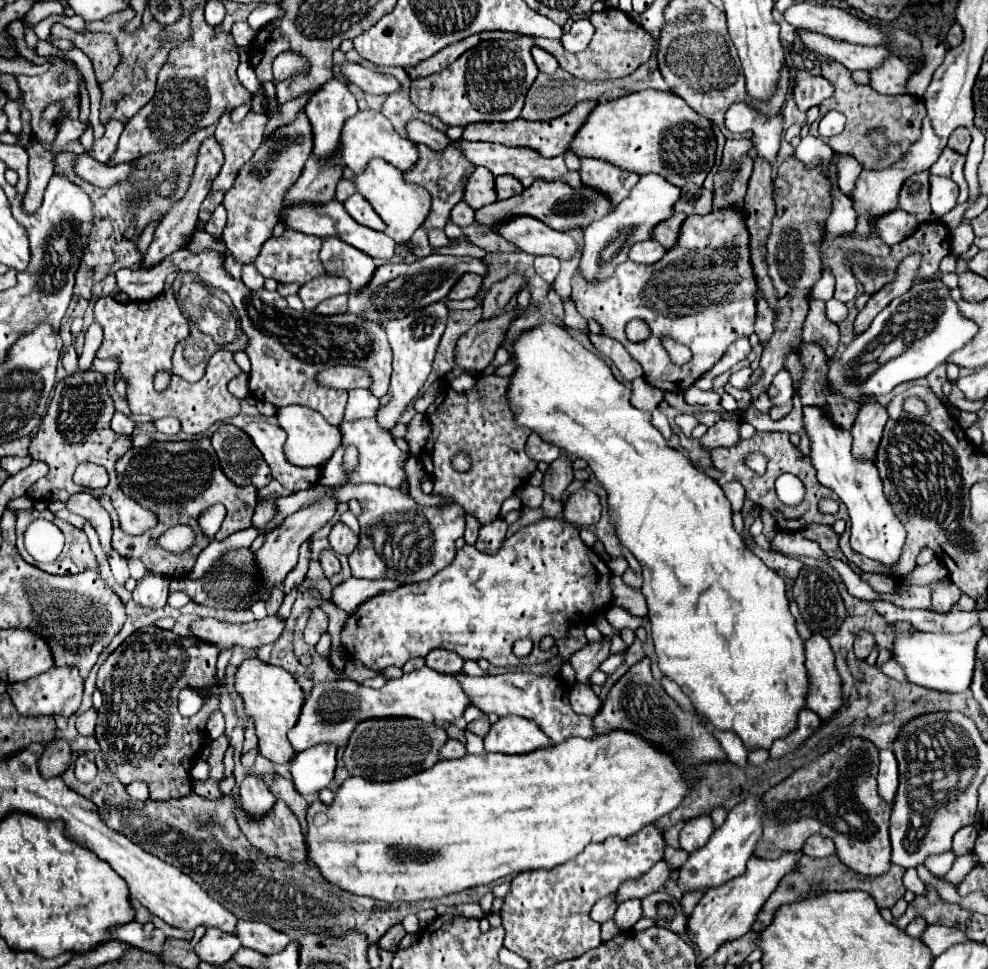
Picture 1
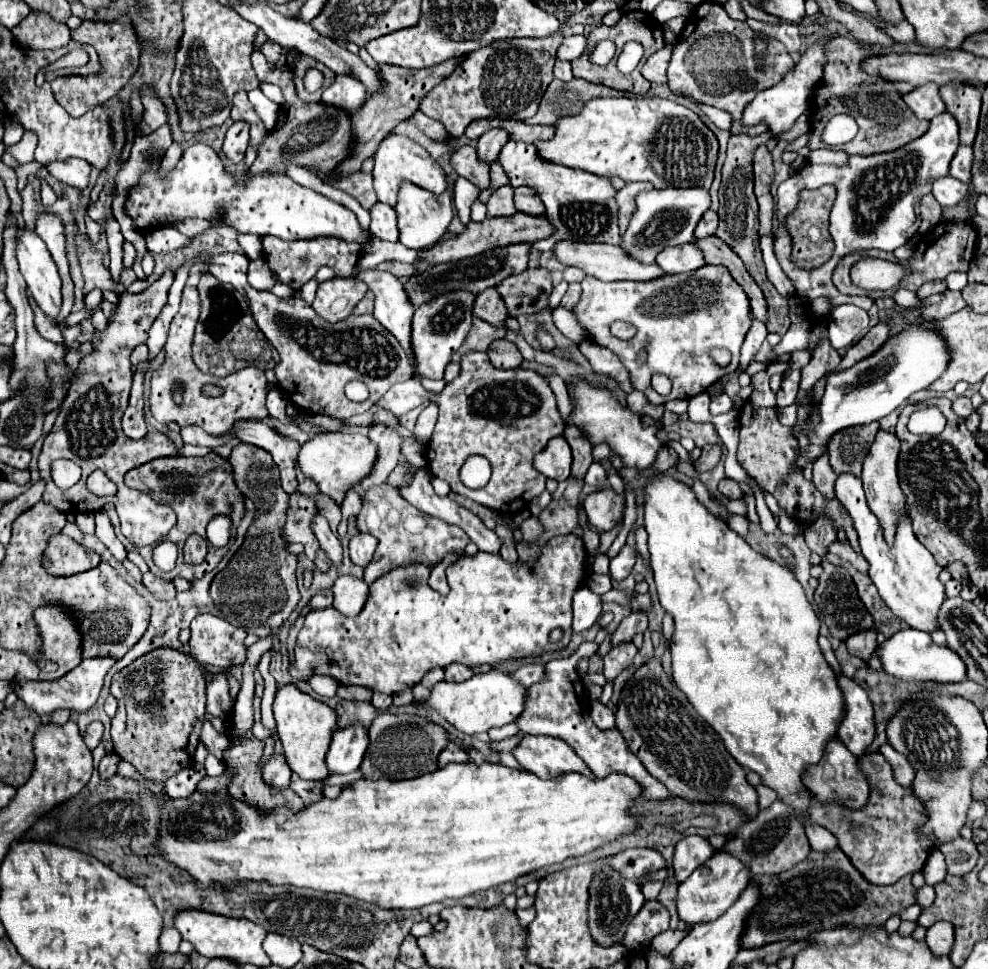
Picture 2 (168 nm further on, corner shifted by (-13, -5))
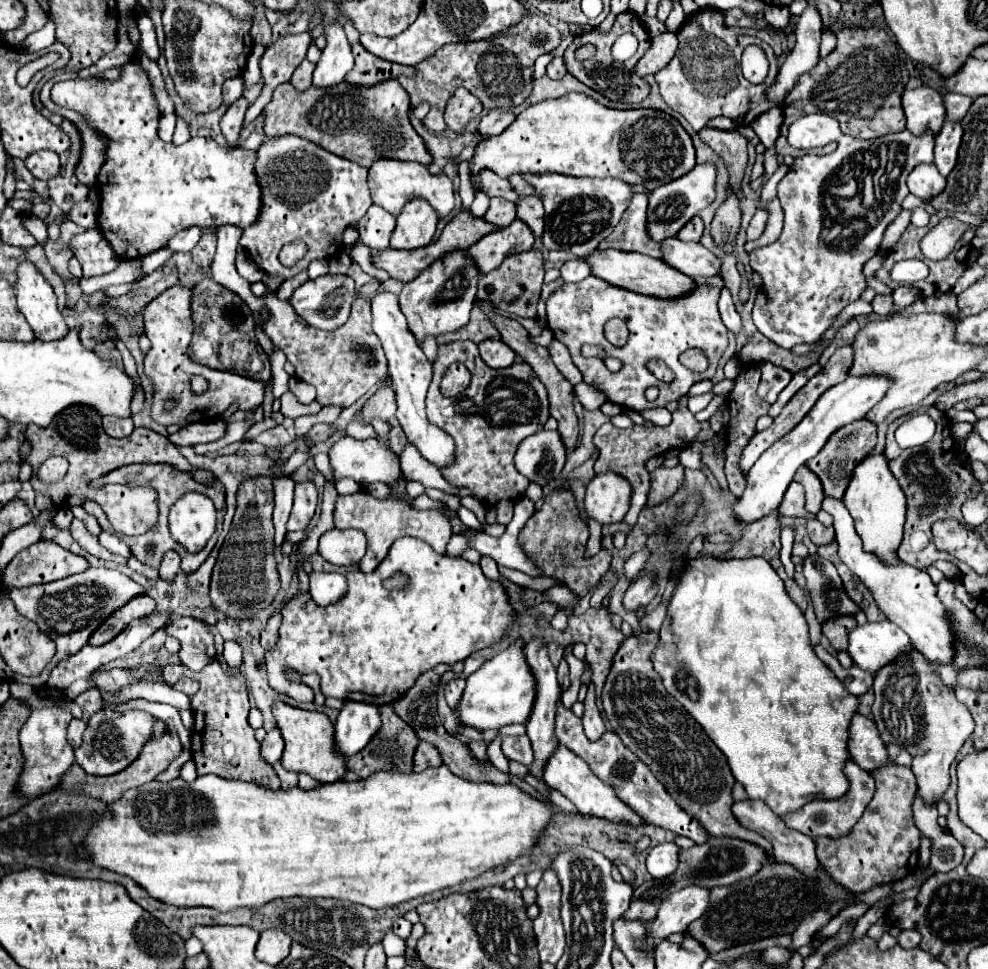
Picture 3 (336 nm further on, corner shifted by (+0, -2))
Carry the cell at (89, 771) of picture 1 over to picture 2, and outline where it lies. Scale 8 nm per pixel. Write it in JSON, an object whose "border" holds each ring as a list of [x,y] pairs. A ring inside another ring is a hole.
{"border":[[[106,754],[102,760],[100,760],[100,766],[98,766],[98,772],[100,772],[100,778],[102,780],[108,780],[110,776],[116,774],[116,764],[118,764],[118,754]]]}

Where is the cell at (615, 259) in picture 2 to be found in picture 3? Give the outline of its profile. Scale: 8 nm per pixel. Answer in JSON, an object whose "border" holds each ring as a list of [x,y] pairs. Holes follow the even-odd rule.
{"border":[[[607,249],[605,253],[593,251],[593,255],[589,255],[587,261],[593,265],[593,275],[601,277],[603,281],[607,281],[615,287],[621,287],[621,289],[627,289],[627,291],[633,291],[639,295],[649,295],[649,297],[657,297],[657,299],[677,299],[695,289],[695,281],[691,277],[673,269],[665,261],[649,257],[649,255],[621,253],[617,249]]]}

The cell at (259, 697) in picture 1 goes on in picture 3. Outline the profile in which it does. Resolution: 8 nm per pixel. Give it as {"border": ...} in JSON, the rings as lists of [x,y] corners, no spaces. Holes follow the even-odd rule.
{"border":[[[279,701],[273,707],[273,715],[277,719],[277,729],[281,731],[281,735],[285,739],[285,751],[281,757],[281,765],[287,771],[309,773],[319,783],[337,783],[345,777],[347,759],[341,753],[335,755],[335,737],[333,737],[335,727],[325,713],[295,709],[295,707]]]}

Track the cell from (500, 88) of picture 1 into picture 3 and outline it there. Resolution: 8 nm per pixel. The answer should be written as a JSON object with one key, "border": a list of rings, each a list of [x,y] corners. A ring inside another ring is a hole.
{"border":[[[527,13],[519,23],[511,25],[507,31],[501,31],[485,41],[461,41],[453,45],[443,45],[443,49],[437,49],[431,57],[415,65],[413,77],[397,77],[397,81],[403,85],[403,89],[411,97],[411,105],[417,107],[421,101],[427,101],[431,105],[427,117],[423,119],[425,127],[443,133],[445,121],[443,111],[447,99],[455,93],[457,87],[469,89],[485,109],[511,109],[527,101],[531,89],[533,89],[533,63],[539,55],[551,53],[559,47],[561,33],[557,27],[553,27],[545,15],[541,13]],[[537,33],[547,33],[549,41],[545,45],[533,45],[533,37]]]}

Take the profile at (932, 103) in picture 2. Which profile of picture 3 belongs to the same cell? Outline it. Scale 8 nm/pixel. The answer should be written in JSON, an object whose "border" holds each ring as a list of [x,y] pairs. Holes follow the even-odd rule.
{"border":[[[919,87],[903,93],[903,109],[907,117],[907,131],[911,135],[939,133],[945,121],[945,105],[939,91]]]}

